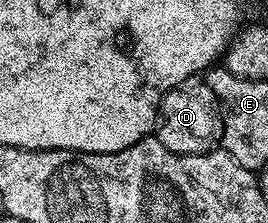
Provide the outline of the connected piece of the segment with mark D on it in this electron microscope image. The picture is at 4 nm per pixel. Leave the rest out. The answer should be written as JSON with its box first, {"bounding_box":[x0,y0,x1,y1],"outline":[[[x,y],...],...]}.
{"bounding_box":[154,79,224,156],"outline":[[[203,79],[183,80],[160,101],[158,127],[154,136],[162,142],[162,146],[166,146],[166,150],[200,156],[204,152],[213,151],[221,143],[223,130],[224,119],[220,117],[220,103]]]}

